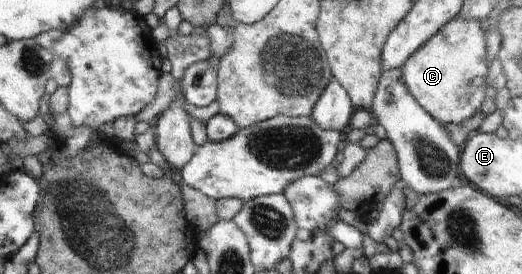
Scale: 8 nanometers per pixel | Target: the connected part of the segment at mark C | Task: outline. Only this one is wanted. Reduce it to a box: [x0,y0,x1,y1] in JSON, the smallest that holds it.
[401,16,487,124]

